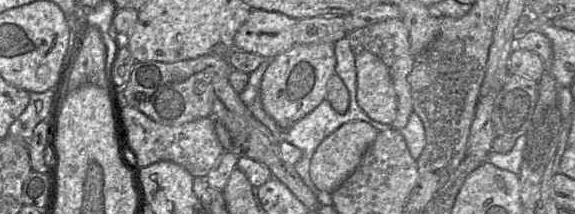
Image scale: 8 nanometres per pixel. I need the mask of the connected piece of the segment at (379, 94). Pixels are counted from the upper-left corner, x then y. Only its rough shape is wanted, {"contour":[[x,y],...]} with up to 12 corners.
{"contour":[[354,55],[359,106],[392,125],[397,96],[387,66]]}

